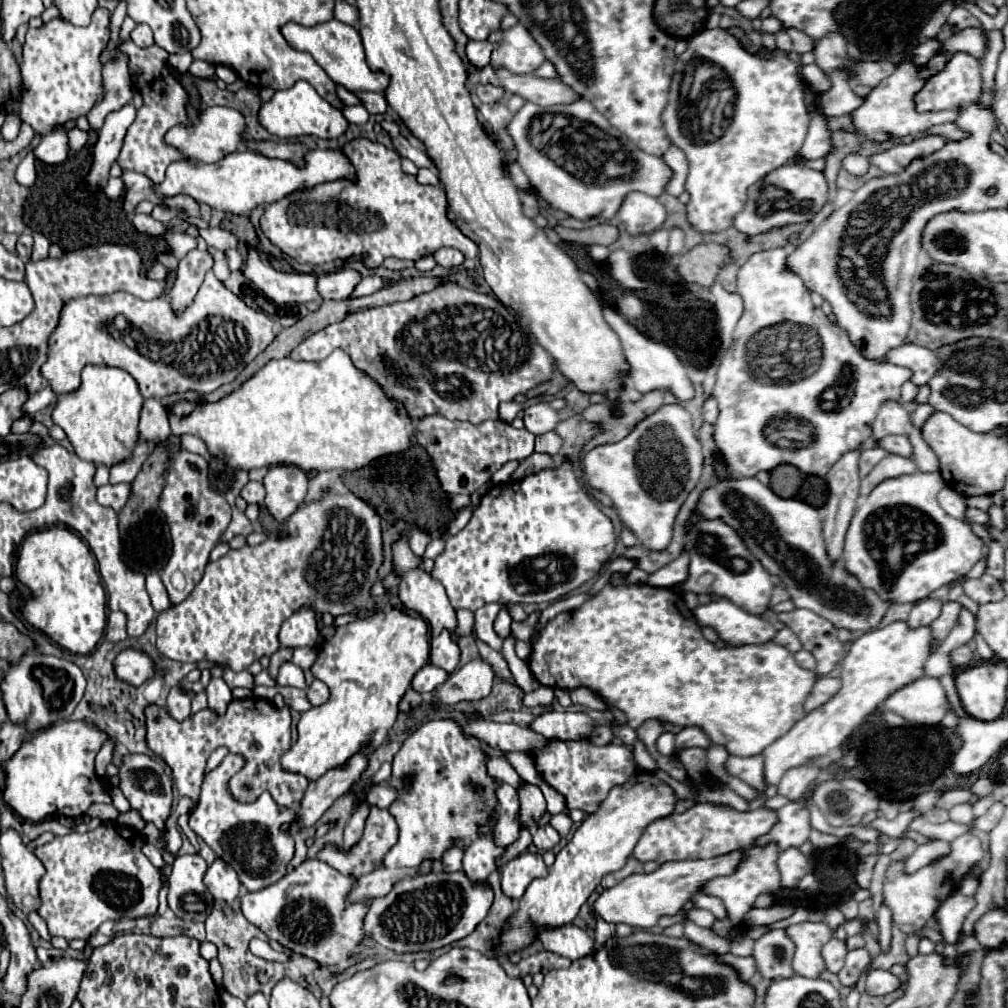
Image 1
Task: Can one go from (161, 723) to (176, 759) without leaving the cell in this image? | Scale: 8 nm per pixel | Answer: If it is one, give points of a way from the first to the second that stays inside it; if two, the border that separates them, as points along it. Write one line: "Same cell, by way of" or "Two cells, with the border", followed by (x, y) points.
Same cell, by way of (171, 752)

